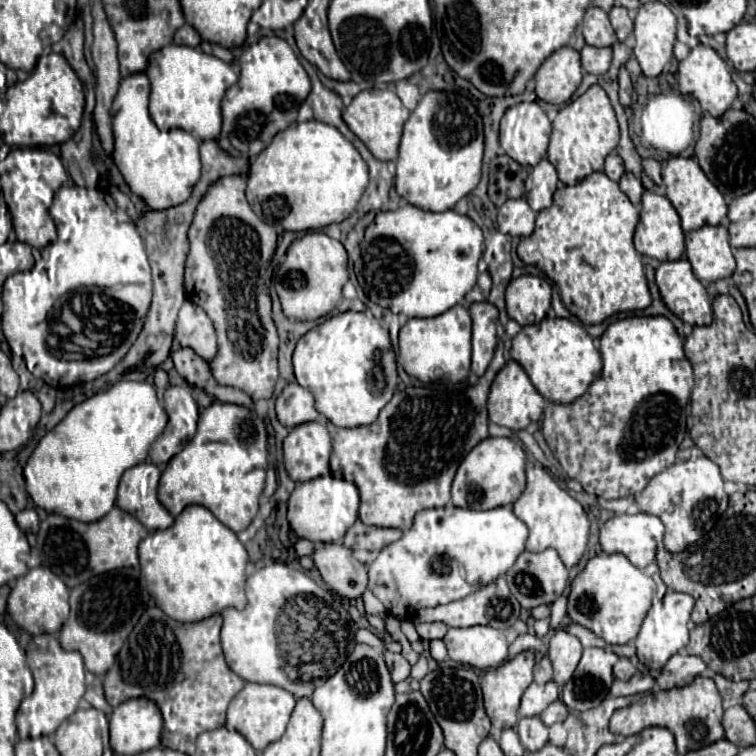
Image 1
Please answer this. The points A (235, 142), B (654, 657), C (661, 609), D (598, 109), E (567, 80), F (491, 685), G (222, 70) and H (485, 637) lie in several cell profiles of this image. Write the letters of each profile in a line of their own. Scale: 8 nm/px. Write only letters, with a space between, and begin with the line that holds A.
A
B C
D
E
F
G
H

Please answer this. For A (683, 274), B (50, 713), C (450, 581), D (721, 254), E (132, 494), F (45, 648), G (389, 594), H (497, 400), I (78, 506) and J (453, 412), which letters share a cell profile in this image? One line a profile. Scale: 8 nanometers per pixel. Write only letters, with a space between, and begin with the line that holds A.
A
B F
C G
D
E
H
I
J

